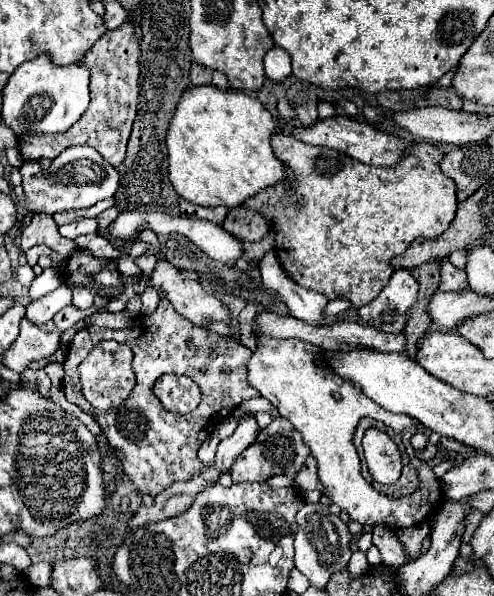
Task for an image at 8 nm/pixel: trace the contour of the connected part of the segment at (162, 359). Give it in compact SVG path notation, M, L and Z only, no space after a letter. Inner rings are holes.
M162 299L152 315L138 315L126 329L106 329L95 325L80 329L74 335L66 353L62 389L68 401L80 405L86 413L90 413L104 431L104 435L108 435L108 443L112 451L120 457L120 461L124 461L124 471L128 473L128 477L132 477L132 483L140 487L142 493L156 497L168 485L176 481L188 481L188 477L200 473L204 465L196 453L202 441L224 419L228 419L242 401L260 395L246 381L246 361L250 355L252 351L246 349L238 339L230 337L228 341L218 333L210 333L196 327L192 321L178 315L172 309L170 301ZM104 340L122 341L132 349L134 353L132 369L136 373L136 387L130 391L128 399L120 407L98 411L81 393L78 365L98 341ZM210 355L216 355L216 359L210 361ZM164 373L192 377L192 381L198 383L204 401L188 415L170 413L162 405L146 405L146 391L152 391L156 379L162 377Z

